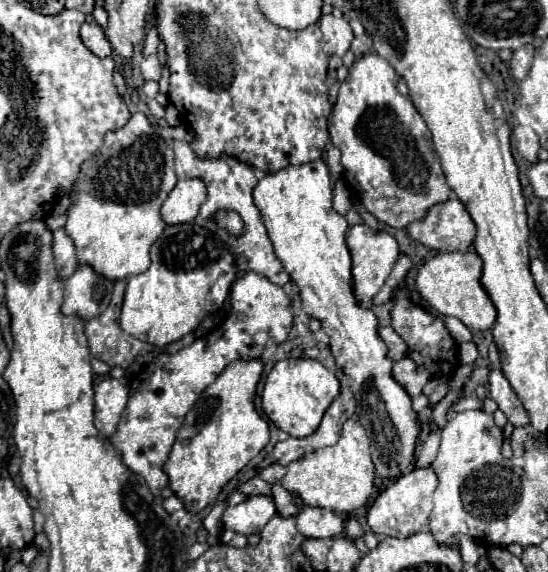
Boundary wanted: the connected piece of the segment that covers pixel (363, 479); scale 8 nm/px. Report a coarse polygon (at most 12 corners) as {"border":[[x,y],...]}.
{"border":[[355,420],[335,446],[291,462],[281,484],[307,506],[353,512],[373,494]]}

